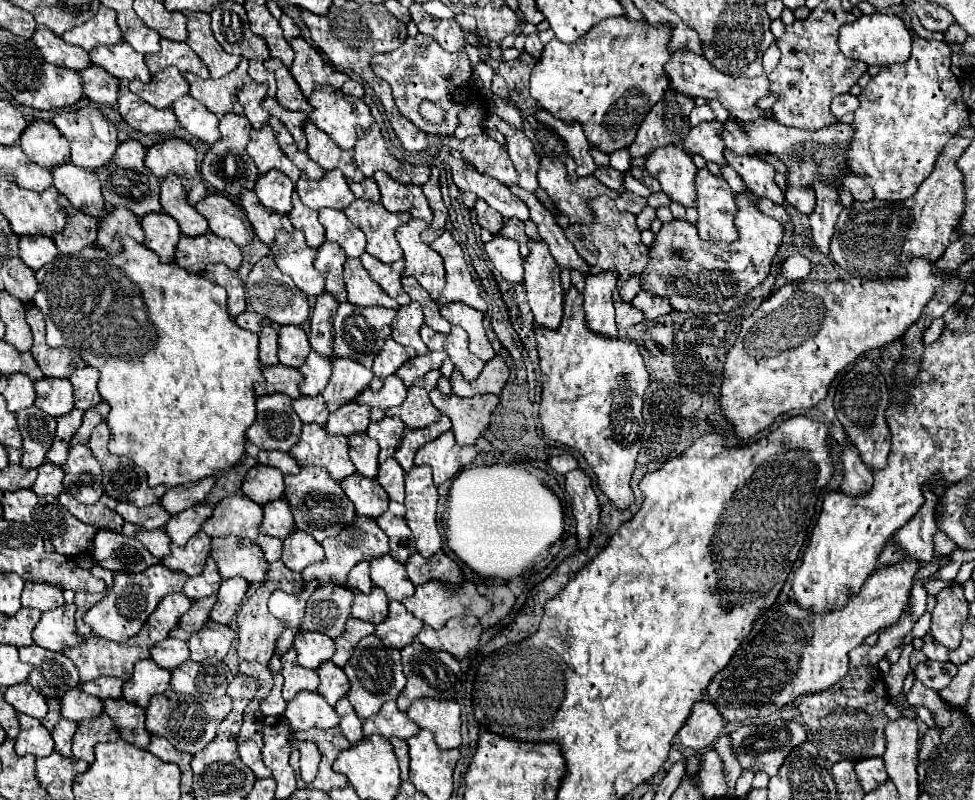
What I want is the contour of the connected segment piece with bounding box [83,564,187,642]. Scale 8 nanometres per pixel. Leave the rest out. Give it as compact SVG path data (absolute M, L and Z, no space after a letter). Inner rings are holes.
M163 564L151 566L139 574L127 574L127 572L115 572L113 574L113 588L107 590L101 602L97 602L83 620L93 628L93 632L105 640L121 642L131 636L135 636L149 614L157 608L159 600L169 592L181 592L187 576L183 572L175 572L165 568Z

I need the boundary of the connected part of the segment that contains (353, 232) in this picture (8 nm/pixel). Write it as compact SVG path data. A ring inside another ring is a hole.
M323 208L319 210L319 222L327 232L327 240L337 242L347 258L359 258L365 252L365 236L355 228L341 210Z

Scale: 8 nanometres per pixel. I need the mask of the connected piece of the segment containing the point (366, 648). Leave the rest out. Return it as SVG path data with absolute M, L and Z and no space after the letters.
M365 636L363 640L357 642L353 656L347 660L347 664L343 666L347 678L349 678L349 692L347 692L347 700L351 702L351 706L355 708L357 716L361 720L373 716L375 712L379 712L381 704L387 700L397 700L399 692L403 690L405 684L405 674L403 674L403 664L401 664L401 654L395 648L385 646L377 636Z

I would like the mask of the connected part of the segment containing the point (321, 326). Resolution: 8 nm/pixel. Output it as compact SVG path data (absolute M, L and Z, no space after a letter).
M323 292L317 296L315 308L309 320L311 322L309 344L317 354L325 358L333 356L333 316L337 306L339 302L329 292Z

